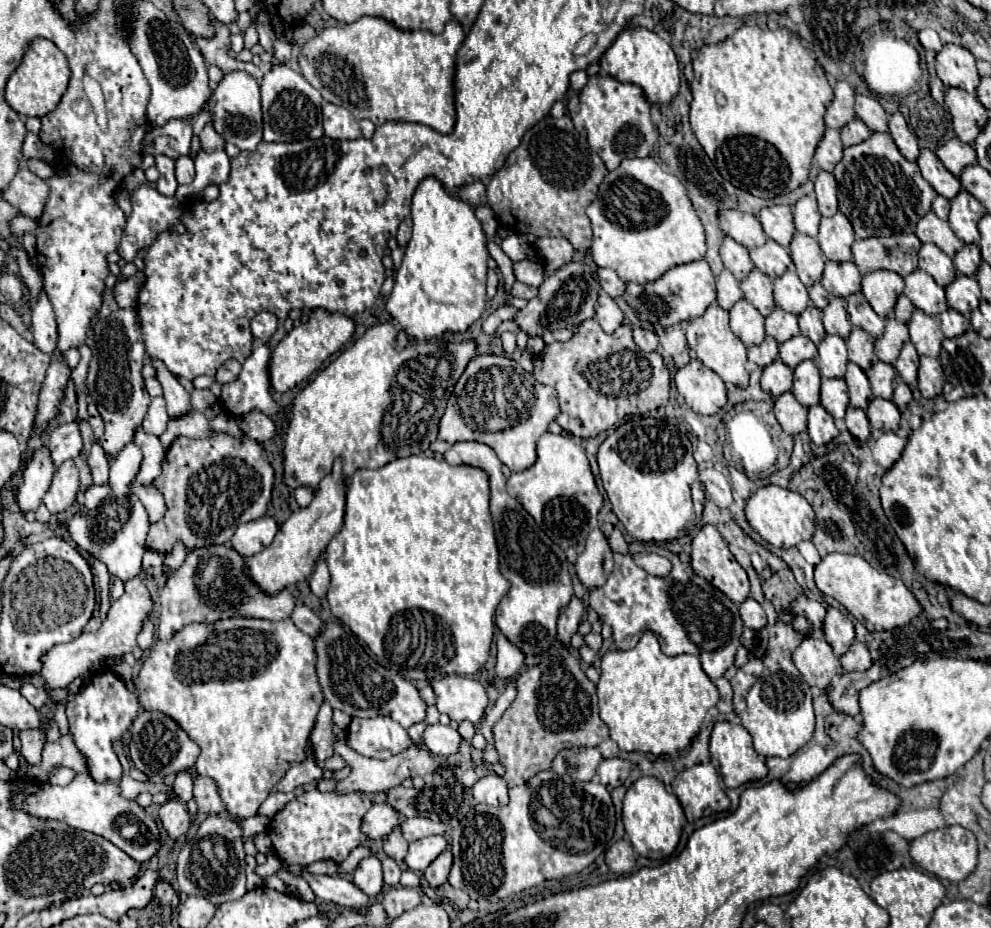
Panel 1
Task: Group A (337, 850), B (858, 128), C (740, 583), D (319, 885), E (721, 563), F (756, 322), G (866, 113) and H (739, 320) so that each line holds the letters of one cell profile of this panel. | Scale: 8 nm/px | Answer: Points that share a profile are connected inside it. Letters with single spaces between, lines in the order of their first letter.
A
B
C E
D
F H
G

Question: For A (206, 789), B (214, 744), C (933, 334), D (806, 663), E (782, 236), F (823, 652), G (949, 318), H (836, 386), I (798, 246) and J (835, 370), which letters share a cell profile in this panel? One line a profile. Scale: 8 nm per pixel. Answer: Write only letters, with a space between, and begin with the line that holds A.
A
B
C
D F
E
G
H
I
J

